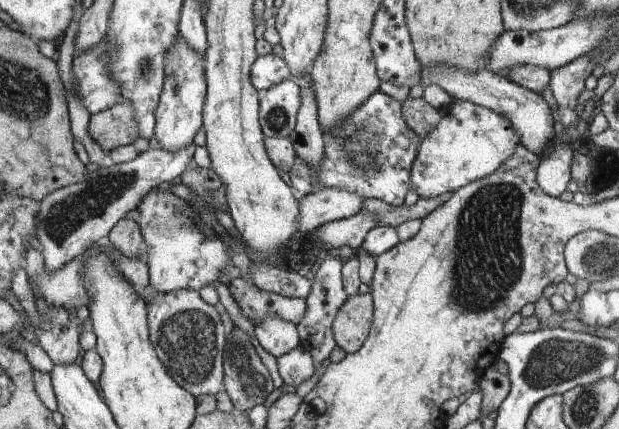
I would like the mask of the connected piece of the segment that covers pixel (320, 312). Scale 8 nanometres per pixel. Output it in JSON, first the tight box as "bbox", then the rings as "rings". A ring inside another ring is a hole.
{"bbox":[296,253,348,364],"rings":[[[336,253],[326,254],[320,258],[314,269],[314,279],[309,295],[305,298],[307,311],[303,315],[303,321],[299,321],[296,325],[301,339],[300,347],[311,354],[315,364],[327,359],[336,345],[332,325],[339,309],[343,307],[348,298],[342,284],[343,264]]]}

